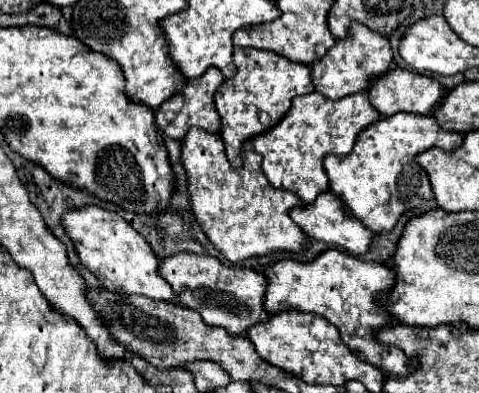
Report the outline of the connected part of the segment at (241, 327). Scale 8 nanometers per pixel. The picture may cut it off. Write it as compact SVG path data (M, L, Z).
M178 252L162 258L158 272L172 286L178 304L198 310L206 324L222 326L230 330L230 334L246 334L250 326L264 322L268 316L262 306L266 288L266 278L262 272L232 264L228 266L212 256L190 252Z

